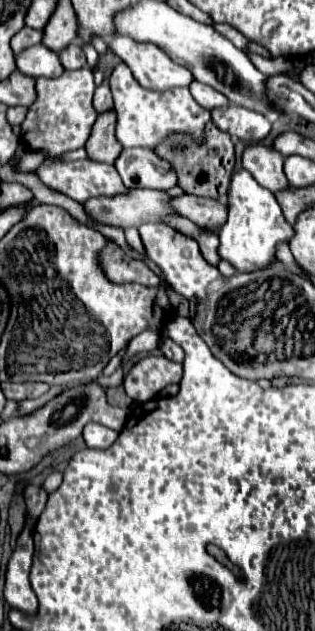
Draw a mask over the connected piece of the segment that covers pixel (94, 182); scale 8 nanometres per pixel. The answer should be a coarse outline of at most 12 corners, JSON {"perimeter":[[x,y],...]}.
{"perimeter":[[88,67],[36,79],[20,139],[78,203],[126,195],[113,165],[64,161],[98,117]]}

